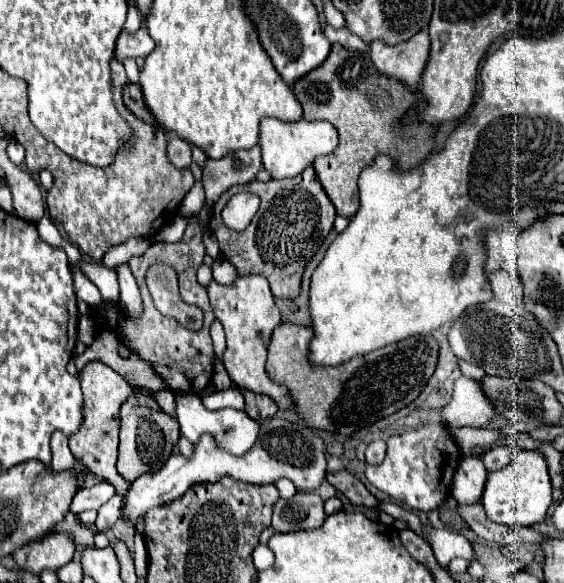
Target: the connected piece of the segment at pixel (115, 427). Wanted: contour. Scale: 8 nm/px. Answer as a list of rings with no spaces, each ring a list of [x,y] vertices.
[[[90,361],[80,371],[80,383],[84,393],[84,425],[76,433],[76,439],[70,439],[70,451],[74,457],[98,479],[110,481],[118,493],[126,493],[128,483],[122,481],[122,477],[116,471],[116,459],[118,459],[118,443],[120,443],[120,421],[118,421],[118,409],[122,407],[122,401],[136,392],[132,385],[128,385],[114,369],[104,365],[102,361]]]

